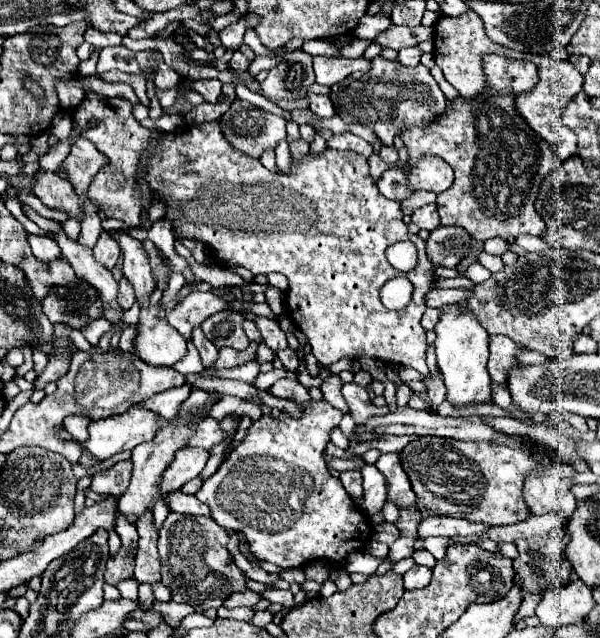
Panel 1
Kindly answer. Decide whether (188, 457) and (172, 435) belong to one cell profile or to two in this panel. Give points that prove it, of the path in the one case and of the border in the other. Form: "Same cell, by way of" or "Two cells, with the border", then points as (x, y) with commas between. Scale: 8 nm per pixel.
Two cells, with the border (162, 495), (159, 487), (161, 476), (168, 469), (169, 464), (172, 463), (177, 450), (182, 450), (186, 447)

